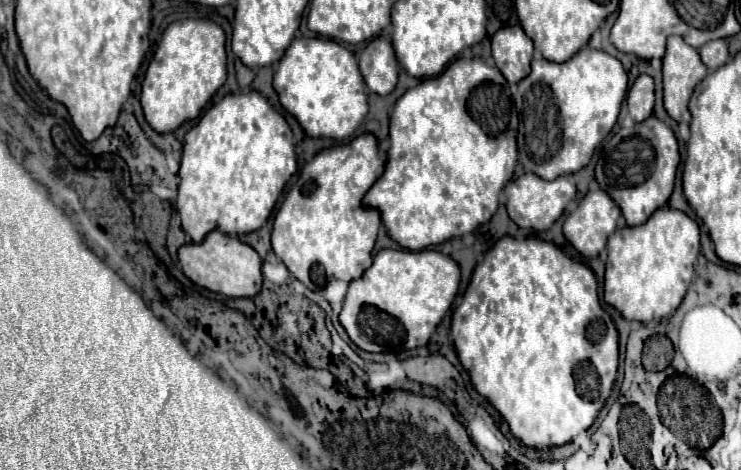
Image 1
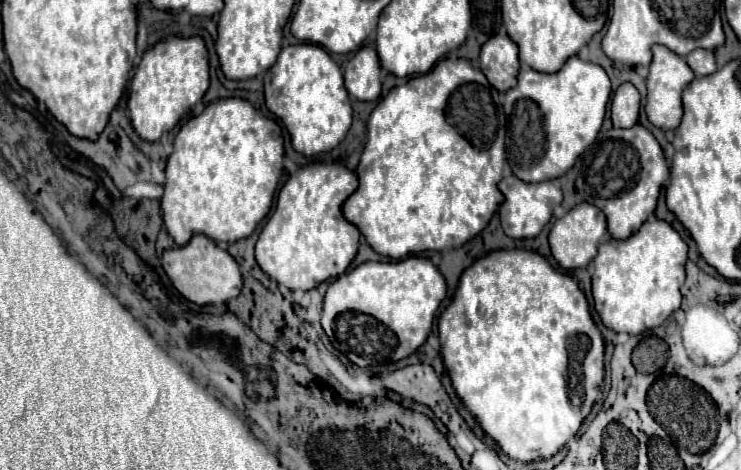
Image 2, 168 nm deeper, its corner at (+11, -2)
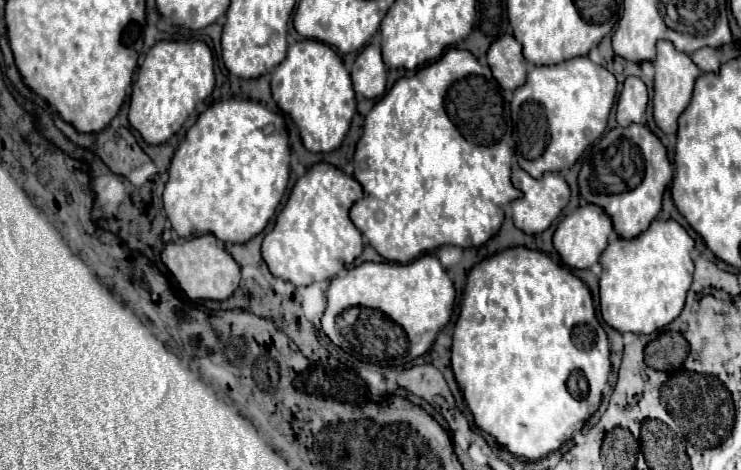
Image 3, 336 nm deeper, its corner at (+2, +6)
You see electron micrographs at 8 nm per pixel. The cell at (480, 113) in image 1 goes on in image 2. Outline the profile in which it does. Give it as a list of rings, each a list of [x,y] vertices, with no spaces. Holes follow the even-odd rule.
[[[442,59],[432,71],[428,71],[426,75],[418,75],[418,77],[410,77],[404,85],[394,87],[372,111],[370,119],[368,119],[368,141],[366,147],[362,151],[362,159],[356,167],[360,185],[358,189],[348,197],[348,201],[344,203],[342,211],[344,217],[354,223],[360,233],[366,237],[366,241],[370,243],[370,247],[386,257],[392,259],[400,259],[412,253],[420,253],[420,251],[442,251],[446,247],[460,247],[464,245],[468,239],[472,239],[474,235],[478,235],[490,221],[490,217],[494,215],[494,211],[498,209],[498,205],[502,203],[502,193],[498,191],[498,181],[502,177],[502,168],[507,162],[505,149],[505,125],[501,125],[498,129],[498,107],[496,101],[492,97],[492,85],[488,83],[486,75],[482,71],[476,71],[472,67],[470,61],[466,59]]]

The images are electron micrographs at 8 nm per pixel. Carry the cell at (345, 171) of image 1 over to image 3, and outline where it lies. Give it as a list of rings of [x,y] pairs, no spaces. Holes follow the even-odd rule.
[[[329,163],[313,165],[301,179],[297,179],[287,205],[277,215],[275,227],[265,235],[261,253],[269,271],[291,281],[295,287],[327,281],[339,269],[351,265],[363,251],[361,231],[351,223],[349,209],[363,197],[361,185]]]

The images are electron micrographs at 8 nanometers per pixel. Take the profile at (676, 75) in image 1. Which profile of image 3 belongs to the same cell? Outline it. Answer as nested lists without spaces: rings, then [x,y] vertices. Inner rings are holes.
[[[659,41],[657,43],[657,57],[653,61],[655,65],[655,83],[653,83],[653,119],[657,127],[665,133],[677,133],[677,117],[685,111],[689,105],[689,97],[693,93],[695,79],[701,75],[697,65],[693,65],[691,57],[677,51],[669,41]]]

